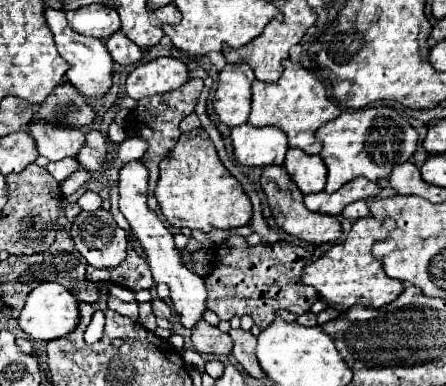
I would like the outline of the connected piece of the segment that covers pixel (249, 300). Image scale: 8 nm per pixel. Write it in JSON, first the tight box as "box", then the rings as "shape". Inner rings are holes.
{"box":[205,236,319,330],"shape":[[[229,236],[217,246],[215,270],[205,278],[207,292],[211,294],[211,302],[207,304],[221,320],[251,316],[261,330],[275,320],[275,312],[281,308],[297,316],[305,314],[319,300],[317,290],[301,282],[301,272],[309,260],[311,254],[303,246],[287,240],[249,246],[243,236]]]}

